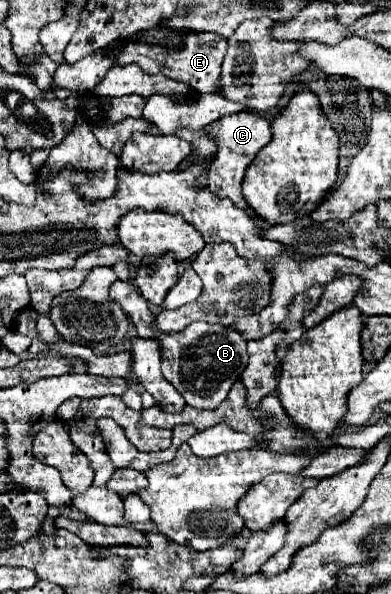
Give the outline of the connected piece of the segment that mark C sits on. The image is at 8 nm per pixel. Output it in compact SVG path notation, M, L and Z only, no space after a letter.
M246 110L246 112L232 114L232 116L224 116L216 122L212 122L210 128L206 128L206 130L210 134L214 134L218 140L218 154L208 168L208 188L218 198L230 198L238 208L246 210L248 204L242 196L242 178L244 178L246 166L250 166L254 156L270 142L272 126L256 110Z

